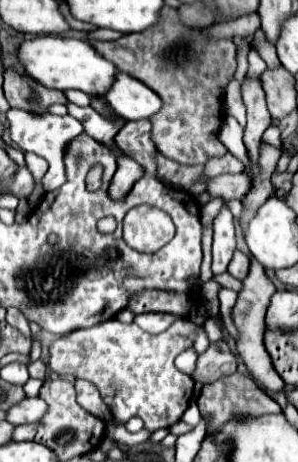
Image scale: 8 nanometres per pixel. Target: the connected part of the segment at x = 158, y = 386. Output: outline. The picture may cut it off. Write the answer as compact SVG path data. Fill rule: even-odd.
M180 316L166 332L162 334L146 334L144 330L140 330L134 322L132 324L122 324L120 320L108 320L108 322L102 322L94 328L88 328L88 330L76 330L76 332L70 332L58 340L54 340L50 344L50 360L48 360L48 368L52 372L56 372L58 376L70 376L72 380L76 378L84 378L88 382L92 382L100 394L102 394L102 400L106 402L110 414L114 420L118 420L120 424L126 424L132 416L138 416L144 420L144 426L148 430L158 430L158 428L170 428L172 424L176 424L184 410L188 408L190 400L192 400L192 388L194 388L194 382L190 376L178 372L178 368L174 366L174 358L192 348L194 346L194 340L196 340L196 334L198 334L198 324L192 320L192 318L186 318L186 316Z

